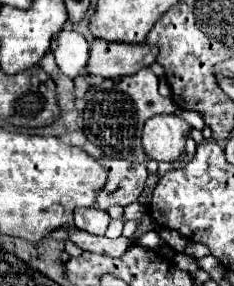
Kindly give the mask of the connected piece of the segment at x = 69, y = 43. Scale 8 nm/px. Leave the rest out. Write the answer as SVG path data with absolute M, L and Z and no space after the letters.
M64 27L52 37L50 51L56 57L58 67L68 75L68 77L78 77L84 75L86 63L88 63L88 53L90 53L90 43L76 33L70 27Z

